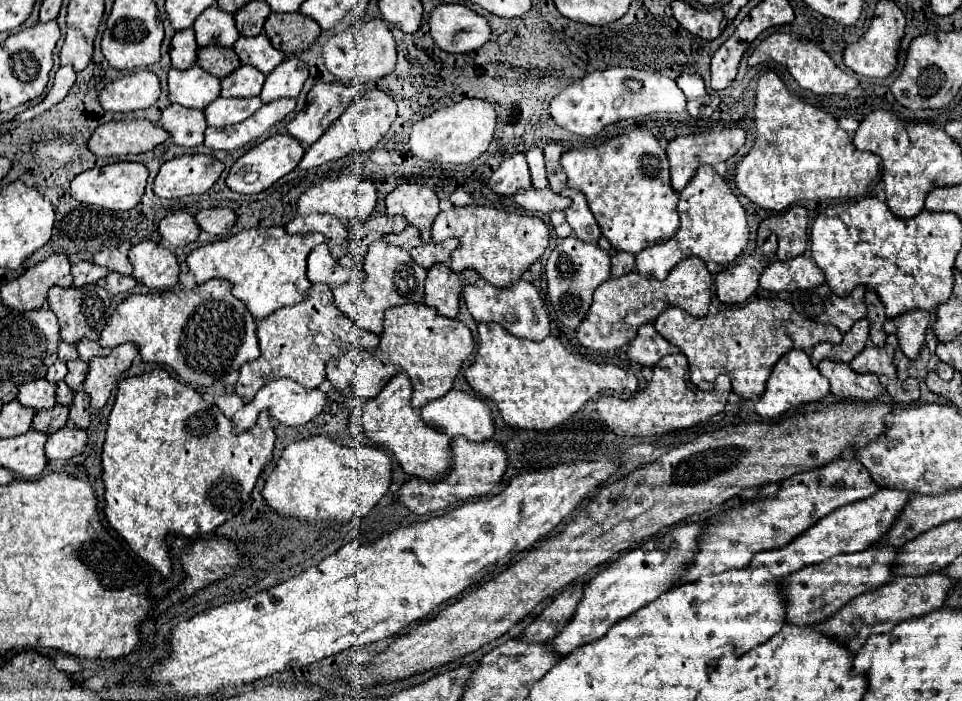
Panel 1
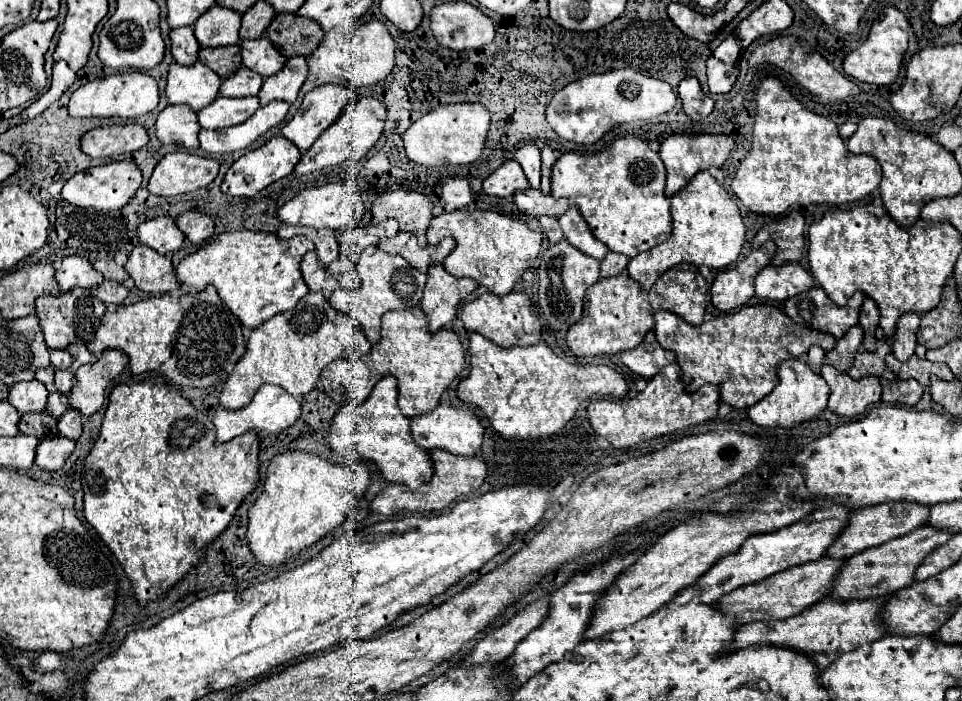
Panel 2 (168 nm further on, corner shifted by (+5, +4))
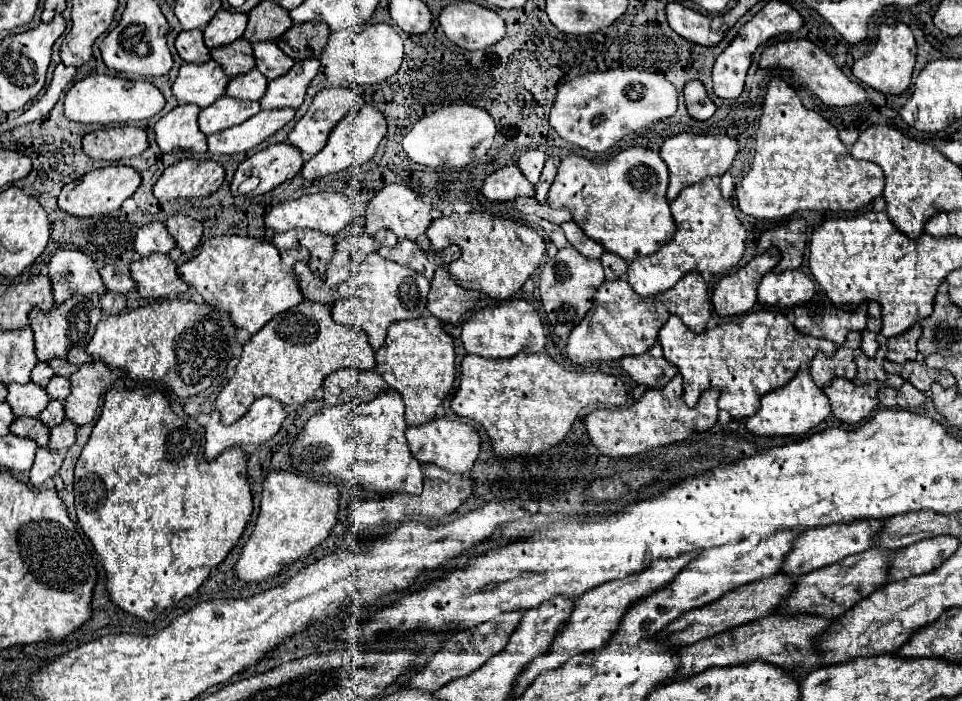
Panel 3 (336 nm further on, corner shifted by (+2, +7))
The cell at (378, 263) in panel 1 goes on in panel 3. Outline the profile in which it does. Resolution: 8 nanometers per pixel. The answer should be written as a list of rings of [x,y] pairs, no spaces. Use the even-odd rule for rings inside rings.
[[[372,253],[364,259],[364,263],[360,265],[358,279],[360,275],[362,275],[360,285],[364,285],[362,287],[364,295],[356,299],[338,299],[332,307],[332,319],[338,325],[350,325],[362,329],[368,335],[370,347],[378,351],[380,345],[384,343],[388,325],[404,319],[418,319],[424,313],[430,281],[426,281],[426,277],[422,277],[420,273],[406,269],[404,265],[382,259],[378,253]]]

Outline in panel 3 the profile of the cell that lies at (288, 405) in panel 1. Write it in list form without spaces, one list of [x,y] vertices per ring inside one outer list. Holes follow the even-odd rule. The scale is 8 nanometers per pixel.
[[[262,397],[262,399],[254,401],[250,411],[242,419],[238,419],[236,423],[228,425],[228,427],[220,423],[220,413],[212,411],[210,413],[210,421],[204,427],[206,429],[204,459],[212,461],[212,459],[216,459],[228,447],[254,447],[254,445],[260,445],[260,443],[268,441],[270,437],[274,437],[278,433],[278,429],[280,429],[284,419],[286,419],[286,409],[282,405],[278,405],[278,401],[274,401],[270,397]]]

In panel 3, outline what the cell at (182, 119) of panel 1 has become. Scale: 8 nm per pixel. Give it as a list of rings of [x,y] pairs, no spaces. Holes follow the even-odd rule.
[[[178,105],[156,123],[156,143],[162,153],[170,153],[174,149],[204,153],[208,149],[206,135],[196,123],[198,113],[198,105]]]

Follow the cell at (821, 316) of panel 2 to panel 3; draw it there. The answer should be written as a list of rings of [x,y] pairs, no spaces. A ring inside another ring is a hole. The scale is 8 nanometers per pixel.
[[[818,295],[810,301],[810,305],[800,305],[794,309],[794,327],[804,335],[828,339],[840,347],[850,331],[866,329],[866,307],[842,311],[830,305],[826,295]]]

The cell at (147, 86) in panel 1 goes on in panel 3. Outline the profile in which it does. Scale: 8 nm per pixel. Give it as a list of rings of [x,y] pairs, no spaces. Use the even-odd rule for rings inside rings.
[[[88,75],[68,89],[64,97],[64,115],[76,123],[128,123],[144,121],[164,109],[164,97],[150,81],[126,81],[112,75]]]

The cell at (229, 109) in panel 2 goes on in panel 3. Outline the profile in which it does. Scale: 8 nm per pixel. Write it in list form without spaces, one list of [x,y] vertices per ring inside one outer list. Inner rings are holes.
[[[220,97],[210,107],[204,107],[198,115],[200,131],[212,135],[216,131],[228,129],[232,125],[240,125],[260,111],[260,103],[256,101],[240,101],[232,97]]]

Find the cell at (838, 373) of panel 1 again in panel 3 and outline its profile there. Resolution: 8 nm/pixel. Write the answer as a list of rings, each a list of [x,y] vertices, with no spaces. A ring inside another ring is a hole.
[[[834,379],[830,385],[824,387],[824,393],[830,399],[830,407],[836,419],[848,425],[858,425],[866,421],[880,405],[878,381],[858,387],[846,379]]]

